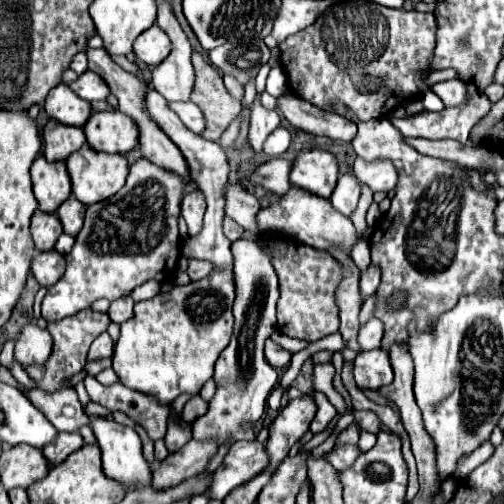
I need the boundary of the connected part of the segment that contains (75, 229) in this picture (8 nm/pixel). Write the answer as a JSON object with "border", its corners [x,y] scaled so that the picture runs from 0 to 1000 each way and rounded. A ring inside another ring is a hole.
{"border":[[[139,389],[119,413],[115,413],[115,433],[123,437],[123,448],[127,448],[127,460],[139,464],[139,468],[151,468],[163,452],[163,437],[167,437],[167,421],[171,421],[171,409],[151,397],[147,389]]]}

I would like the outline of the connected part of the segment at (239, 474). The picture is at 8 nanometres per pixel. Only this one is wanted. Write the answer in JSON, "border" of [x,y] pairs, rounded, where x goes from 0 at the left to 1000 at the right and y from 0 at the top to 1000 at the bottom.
{"border":[[[476,873],[460,881],[440,925],[417,948],[417,964],[409,976],[413,988],[444,992],[456,972],[504,948],[520,929],[528,929],[528,921],[532,905],[524,881],[516,881],[512,873]]]}

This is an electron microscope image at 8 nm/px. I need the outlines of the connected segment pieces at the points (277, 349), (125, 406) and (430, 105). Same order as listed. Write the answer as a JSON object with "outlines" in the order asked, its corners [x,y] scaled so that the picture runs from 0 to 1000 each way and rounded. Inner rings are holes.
{"outlines":[[[[536,671],[528,675],[528,714],[544,726],[544,730],[563,730],[575,718],[575,698],[567,698],[560,687],[552,687],[548,679],[540,679]]],[[[179,742],[167,762],[183,798],[210,806],[218,817],[246,817],[254,829],[274,837],[302,873],[325,869],[329,829],[337,821],[333,806],[321,806],[302,786],[282,786],[242,762],[206,766]]],[[[847,179],[833,192],[833,200],[841,208],[845,218],[859,222],[875,222],[881,216],[881,206],[877,202],[865,208],[865,200],[875,200],[873,194],[861,187],[855,179]]]]}

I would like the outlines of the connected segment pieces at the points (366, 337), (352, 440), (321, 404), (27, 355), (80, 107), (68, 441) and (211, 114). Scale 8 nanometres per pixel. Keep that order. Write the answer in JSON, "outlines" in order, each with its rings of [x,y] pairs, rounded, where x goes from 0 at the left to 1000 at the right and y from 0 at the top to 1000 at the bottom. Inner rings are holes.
{"outlines":[[[[734,631],[710,659],[710,687],[714,694],[742,694],[754,690],[754,675],[762,663],[762,647],[750,631]]],[[[702,837],[698,845],[690,845],[687,853],[679,853],[667,869],[667,885],[679,885],[679,881],[706,881],[710,877],[710,841]]],[[[623,778],[621,784],[629,804],[629,817],[619,841],[615,841],[615,857],[631,861],[631,857],[643,857],[651,849],[651,841],[667,825],[667,812],[639,778]]],[[[56,643],[40,671],[32,675],[32,694],[28,694],[28,710],[44,722],[44,726],[83,726],[95,706],[103,698],[103,667],[95,663],[95,655],[75,651],[71,643]]],[[[115,167],[111,175],[99,179],[87,214],[99,234],[107,234],[123,246],[159,250],[159,254],[171,246],[171,238],[183,226],[179,202],[151,190],[131,167]]],[[[115,857],[115,873],[107,873],[107,881],[91,881],[91,889],[83,889],[83,897],[99,913],[99,925],[111,925],[111,921],[127,917],[163,881],[167,881],[167,873],[155,857]]],[[[393,103],[381,107],[381,127],[389,139],[381,202],[397,210],[409,234],[409,258],[401,270],[409,278],[429,282],[440,270],[440,262],[452,254],[452,246],[476,226],[480,210],[448,183],[433,139],[413,123],[405,123]]]]}

